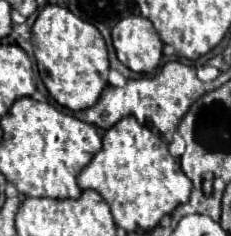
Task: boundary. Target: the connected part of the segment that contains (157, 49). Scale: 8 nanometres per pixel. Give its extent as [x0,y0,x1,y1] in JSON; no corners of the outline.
[112,16,164,74]

